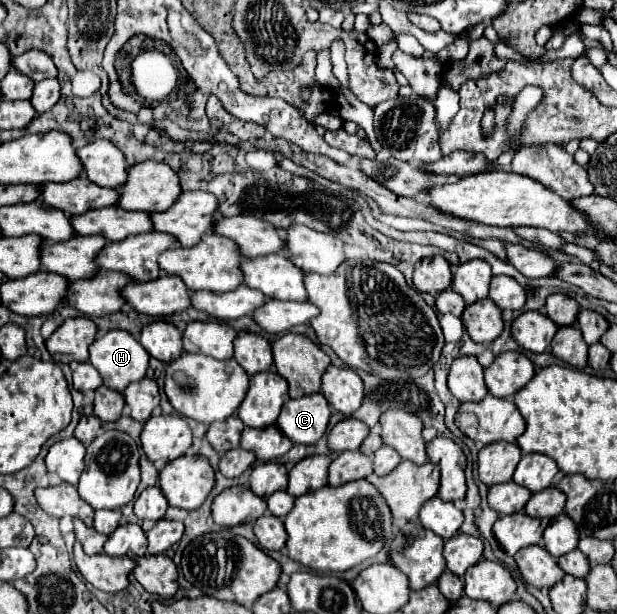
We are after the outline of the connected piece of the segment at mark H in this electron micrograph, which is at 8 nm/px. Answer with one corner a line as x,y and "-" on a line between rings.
110,331
90,345
90,363
102,375
104,385
114,389
114,391
120,391
120,393
130,383
134,383
146,375
148,359
150,359
150,355
144,351
144,347
128,331

